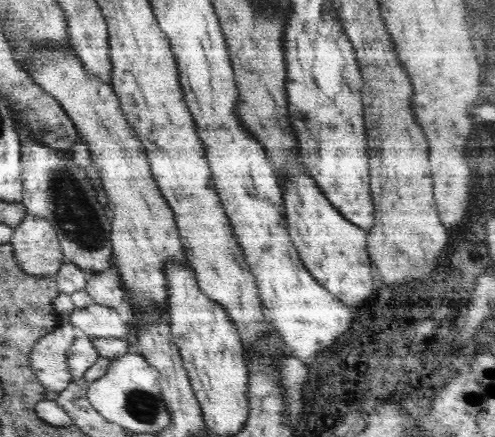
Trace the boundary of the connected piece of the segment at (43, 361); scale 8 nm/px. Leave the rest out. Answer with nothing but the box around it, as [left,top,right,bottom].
[30,319,77,393]

